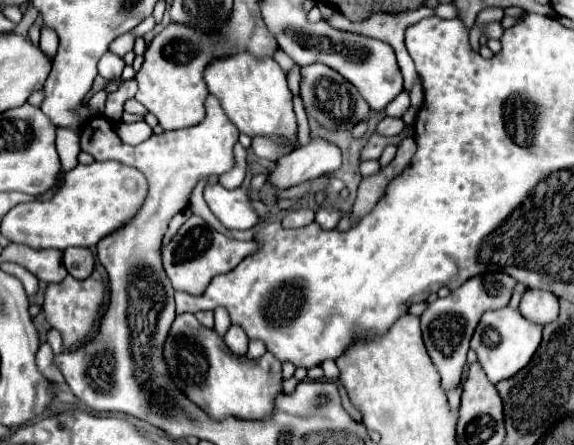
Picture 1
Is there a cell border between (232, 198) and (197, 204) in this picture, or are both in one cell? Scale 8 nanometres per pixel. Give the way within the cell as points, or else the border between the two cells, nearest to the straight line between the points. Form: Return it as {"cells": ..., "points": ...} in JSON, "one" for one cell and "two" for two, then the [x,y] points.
{"cells":"two","points":[[208,184],[204,190],[204,198],[207,202],[207,205],[209,206],[209,209],[212,211],[212,214],[228,230],[232,230],[234,232]]}

